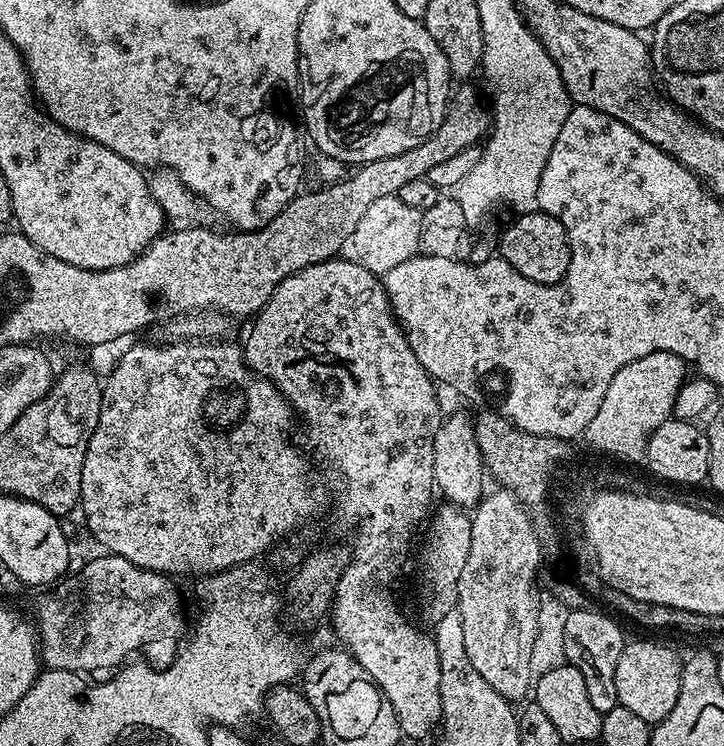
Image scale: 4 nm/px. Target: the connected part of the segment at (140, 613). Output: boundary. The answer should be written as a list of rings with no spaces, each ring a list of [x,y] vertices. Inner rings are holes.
[[[100,555],[104,556],[86,561],[80,572],[73,571],[65,576],[55,587],[45,591],[45,596],[37,602],[34,627],[43,667],[81,674],[104,672],[107,668],[116,670],[129,659],[127,656],[131,652],[141,648],[144,651],[143,659],[153,668],[168,668],[176,659],[182,644],[182,633],[185,631],[184,616],[180,613],[180,596],[176,593],[175,586],[168,581],[171,579],[163,572],[151,572],[134,566],[134,562],[121,556]]]

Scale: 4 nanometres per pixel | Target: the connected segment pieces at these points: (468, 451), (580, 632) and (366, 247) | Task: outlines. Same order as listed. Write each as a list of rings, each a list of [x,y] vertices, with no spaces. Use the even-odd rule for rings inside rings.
[[[456,412],[453,416],[445,415],[440,421],[438,430],[434,434],[434,474],[432,479],[445,501],[456,504],[463,510],[475,509],[485,495],[484,455],[476,441],[476,426],[471,415]]]
[[[591,607],[569,611],[564,620],[564,656],[567,663],[582,670],[586,678],[586,690],[590,693],[590,703],[601,714],[614,710],[619,704],[618,686],[614,674],[618,670],[618,658],[626,643],[624,632],[604,612],[592,612]]]
[[[395,196],[370,204],[358,226],[354,228],[354,232],[343,244],[341,257],[356,265],[364,266],[376,275],[383,276],[394,266],[408,261],[409,258],[419,253],[421,214],[422,212],[406,205]]]

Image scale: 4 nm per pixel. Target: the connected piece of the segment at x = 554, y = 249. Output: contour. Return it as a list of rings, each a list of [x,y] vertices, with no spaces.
[[[535,210],[515,217],[516,221],[500,236],[499,259],[504,260],[518,274],[539,284],[556,284],[568,272],[572,261],[573,241],[568,239],[566,225],[550,214]]]

